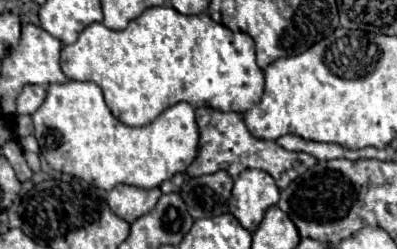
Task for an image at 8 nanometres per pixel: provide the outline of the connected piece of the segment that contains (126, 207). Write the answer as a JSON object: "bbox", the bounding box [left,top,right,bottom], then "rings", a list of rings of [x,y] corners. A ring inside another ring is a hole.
{"bbox":[107,186,161,222],"rings":[[[115,186],[111,192],[107,192],[109,208],[123,218],[125,222],[137,220],[141,214],[147,214],[157,204],[157,198],[161,196],[159,188],[137,188],[137,186]]]}

